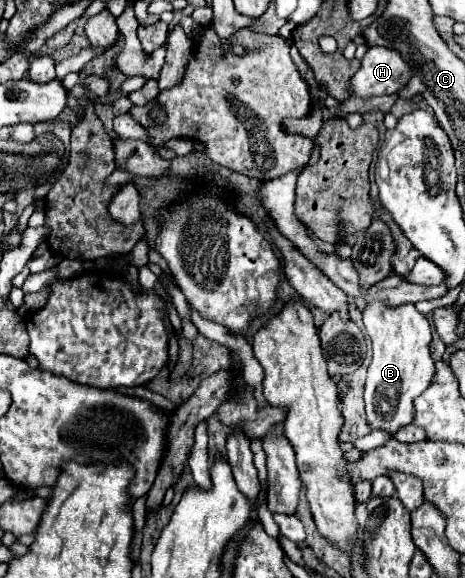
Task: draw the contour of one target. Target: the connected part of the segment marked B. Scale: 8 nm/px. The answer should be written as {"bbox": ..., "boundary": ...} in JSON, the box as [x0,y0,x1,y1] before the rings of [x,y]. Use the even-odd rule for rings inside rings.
{"bbox":[364,300,434,434],"boundary":[[[382,300],[364,308],[364,326],[372,340],[372,362],[366,378],[366,416],[370,428],[382,428],[394,434],[400,426],[410,424],[414,416],[414,398],[426,390],[434,376],[434,360],[430,356],[432,326],[414,304],[388,306]]]}

